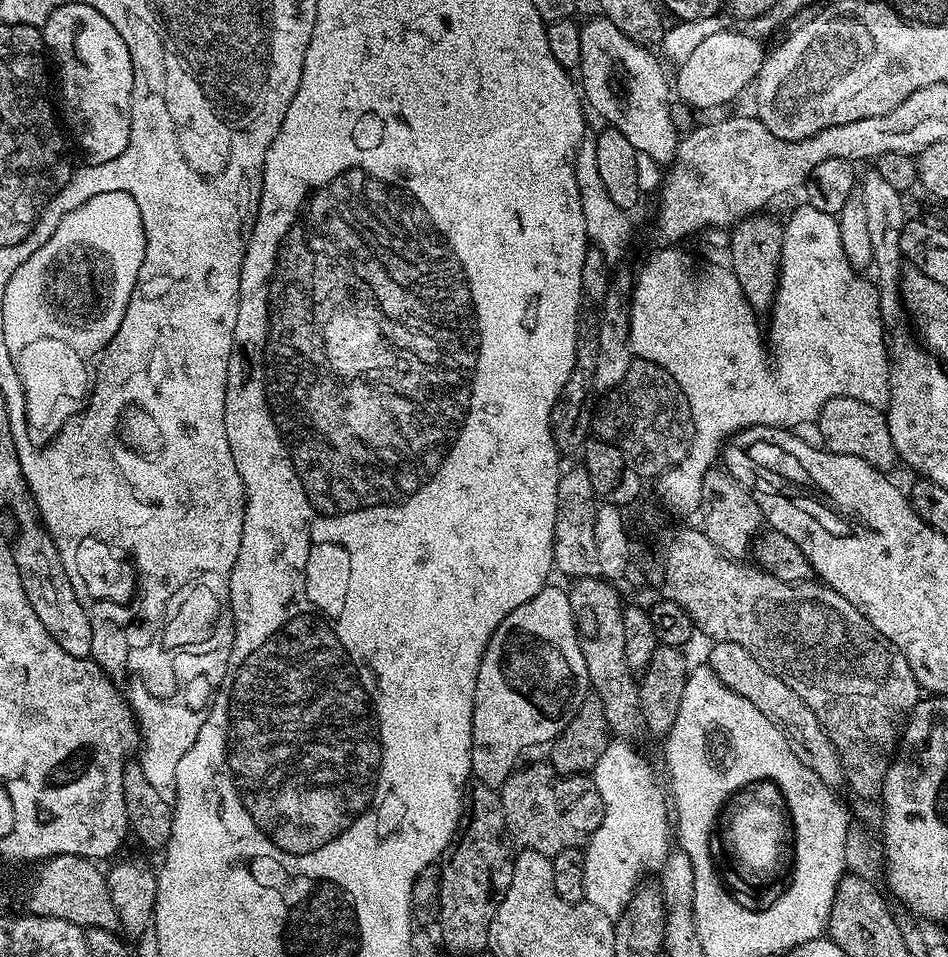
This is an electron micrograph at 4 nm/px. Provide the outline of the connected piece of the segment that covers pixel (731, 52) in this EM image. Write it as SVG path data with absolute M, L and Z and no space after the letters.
M725 30L705 38L690 58L682 62L674 72L674 92L683 103L693 110L699 108L720 108L731 102L735 96L749 91L750 85L760 73L766 55L761 41L747 31L731 32Z

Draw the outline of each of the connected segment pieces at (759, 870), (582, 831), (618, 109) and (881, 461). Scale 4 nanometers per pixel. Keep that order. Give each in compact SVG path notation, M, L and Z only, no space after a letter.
M759 780L757 784L748 784L741 792L735 792L725 803L722 820L723 824L725 820L724 837L721 838L720 844L724 848L729 848L729 852L724 856L723 865L727 871L742 874L744 880L761 880L769 886L775 885L775 880L783 872L785 875L789 871L790 849L794 844L792 821L784 802L784 795L771 780Z
M550 762L528 764L525 768L523 765L510 773L498 791L508 827L507 835L515 843L517 840L521 849L529 848L549 858L562 854L562 850L583 849L592 839L594 830L598 830L598 826L602 826L604 817L602 794L598 794L598 786L592 780L591 775L564 776L560 772L556 772Z
M593 15L593 20L583 21L580 24L580 37L582 38L582 58L578 69L578 84L584 87L584 96L588 104L604 119L605 125L618 129L634 146L634 150L641 157L653 160L656 164L668 166L675 158L678 143L678 130L672 121L673 97L670 95L670 76L664 73L662 65L656 61L655 51L649 50L645 45L630 42L614 22L605 16Z
M849 396L830 398L830 402L826 402L826 406L822 406L818 417L819 424L820 436L824 439L821 441L823 447L828 451L862 458L862 462L870 462L870 466L874 466L882 473L887 473L888 468L898 464L894 442L890 438L888 417L881 409Z

